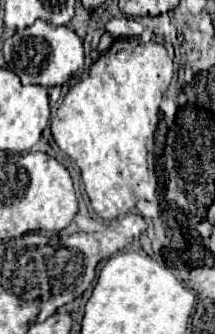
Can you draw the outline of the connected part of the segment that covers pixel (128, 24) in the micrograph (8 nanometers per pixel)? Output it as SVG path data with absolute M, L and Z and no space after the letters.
M122 17L122 19L110 19L106 25L106 31L112 33L114 37L130 37L130 35L140 35L142 33L142 25L134 19Z

